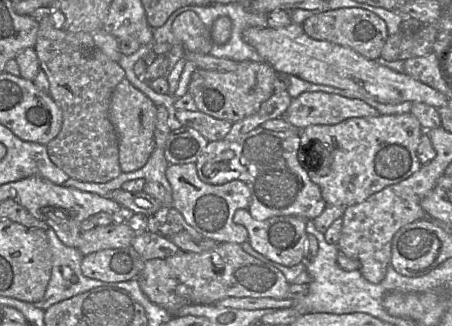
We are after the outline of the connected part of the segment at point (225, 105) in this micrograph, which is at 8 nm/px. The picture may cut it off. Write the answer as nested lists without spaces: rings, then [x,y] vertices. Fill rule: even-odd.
[[[249,60],[239,62],[233,71],[197,68],[191,76],[188,92],[198,111],[217,119],[238,122],[257,112],[261,104],[274,93],[275,72],[274,68],[264,61]]]

